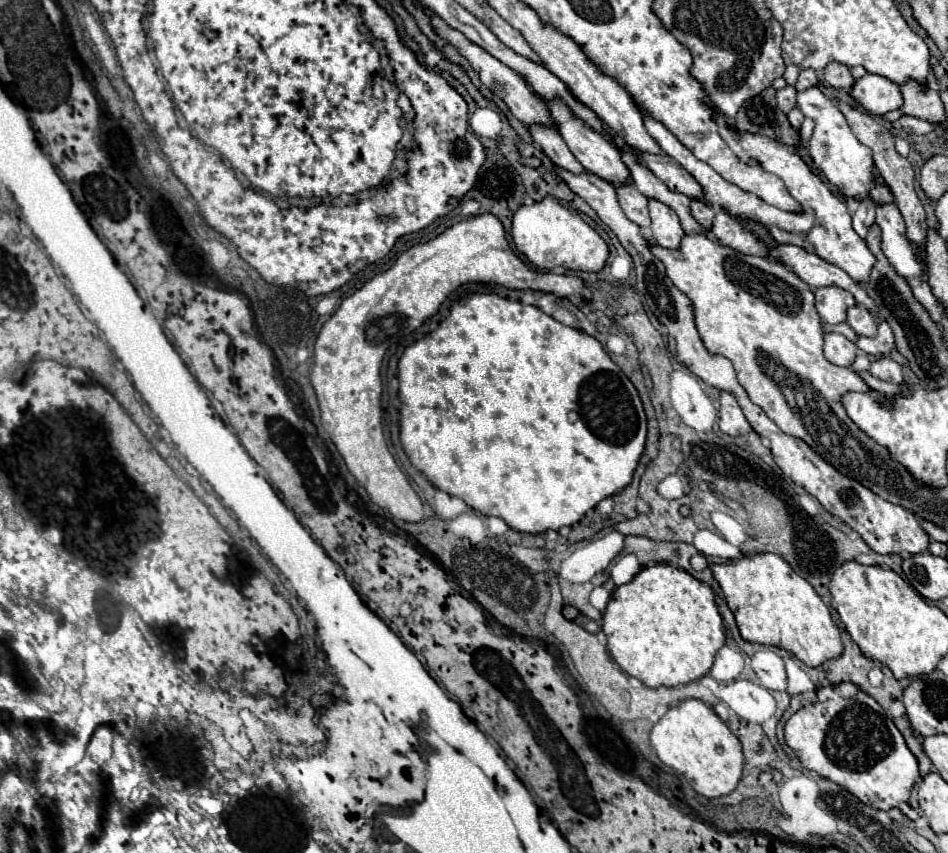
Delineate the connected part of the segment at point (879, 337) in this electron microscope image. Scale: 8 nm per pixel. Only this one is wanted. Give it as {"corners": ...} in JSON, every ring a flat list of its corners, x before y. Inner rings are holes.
{"corners":[[878,326,878,334,872,340,858,336,858,348,870,356,888,356,896,348,892,328,890,326]]}

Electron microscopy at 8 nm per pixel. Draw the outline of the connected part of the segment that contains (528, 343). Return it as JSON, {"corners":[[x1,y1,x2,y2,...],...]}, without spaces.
{"corners":[[470,294,462,302,456,302,450,316,440,326,406,348,398,362,400,380,400,440,410,462,426,474,426,478,442,492,464,500,476,512,486,516,498,516,518,532,540,534,546,530,558,530,562,526,576,524,588,510,596,508,608,496,614,496,626,488,638,466,638,460,646,444,646,414,640,396,628,376,610,360,602,344,582,330,564,326,536,306,526,306,518,300,506,300,496,294]]}

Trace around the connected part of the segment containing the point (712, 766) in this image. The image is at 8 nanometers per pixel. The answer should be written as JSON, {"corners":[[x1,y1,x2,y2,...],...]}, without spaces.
{"corners":[[690,698,682,700,678,706,668,708,660,722,654,724,650,732,650,742,658,758,666,766,684,774,690,786,706,798,720,798,730,794,742,778,744,754,740,740,718,718,714,708,702,700]]}

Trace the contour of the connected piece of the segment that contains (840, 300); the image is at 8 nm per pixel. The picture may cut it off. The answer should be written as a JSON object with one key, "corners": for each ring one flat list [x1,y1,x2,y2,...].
{"corners":[[828,286,828,288,816,290,816,310,818,310,822,322,828,322,828,324,844,322,846,310,854,304,856,304,854,296,844,288]]}

